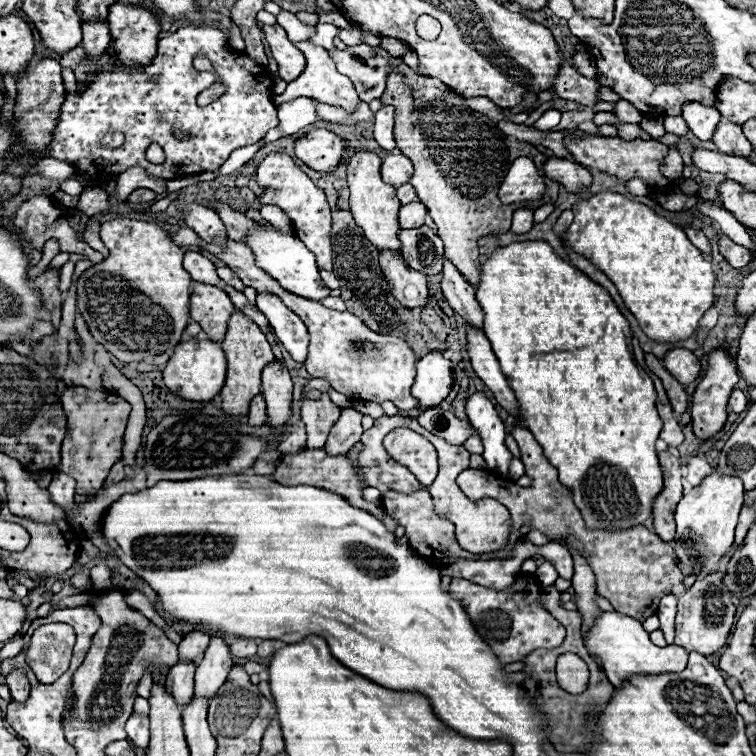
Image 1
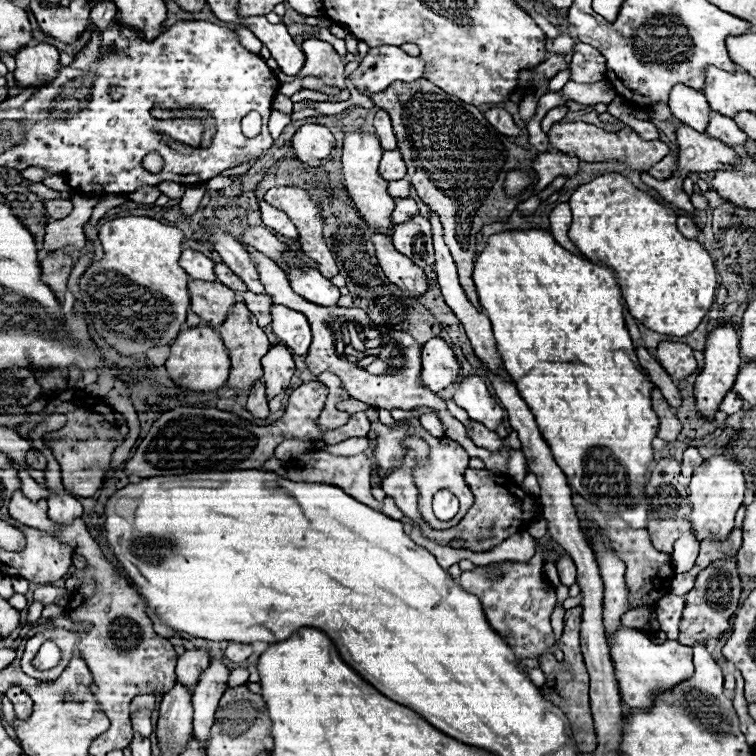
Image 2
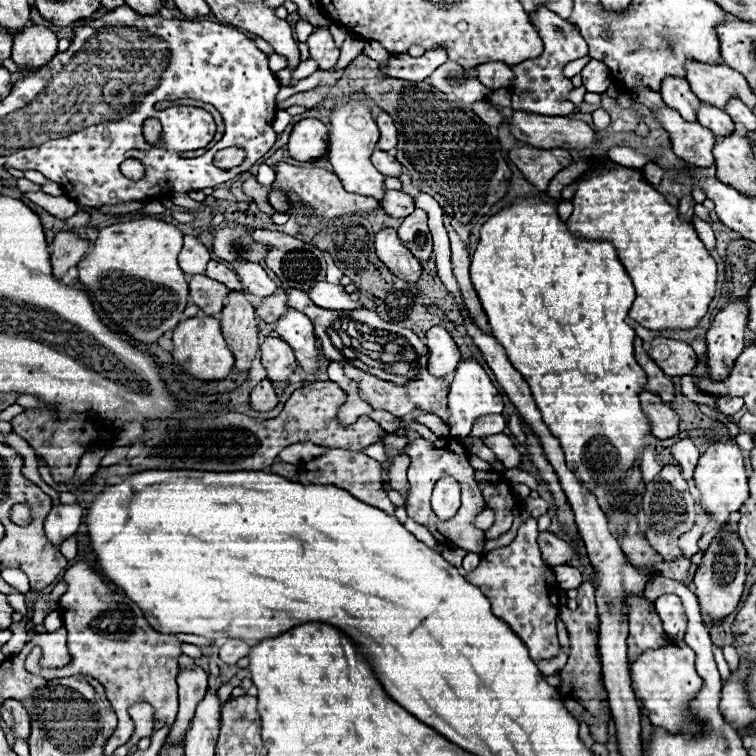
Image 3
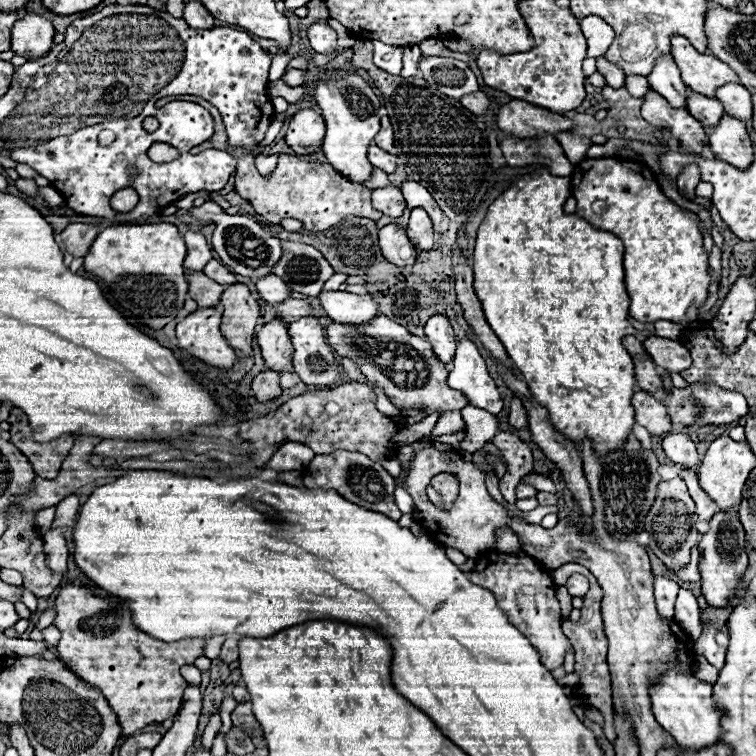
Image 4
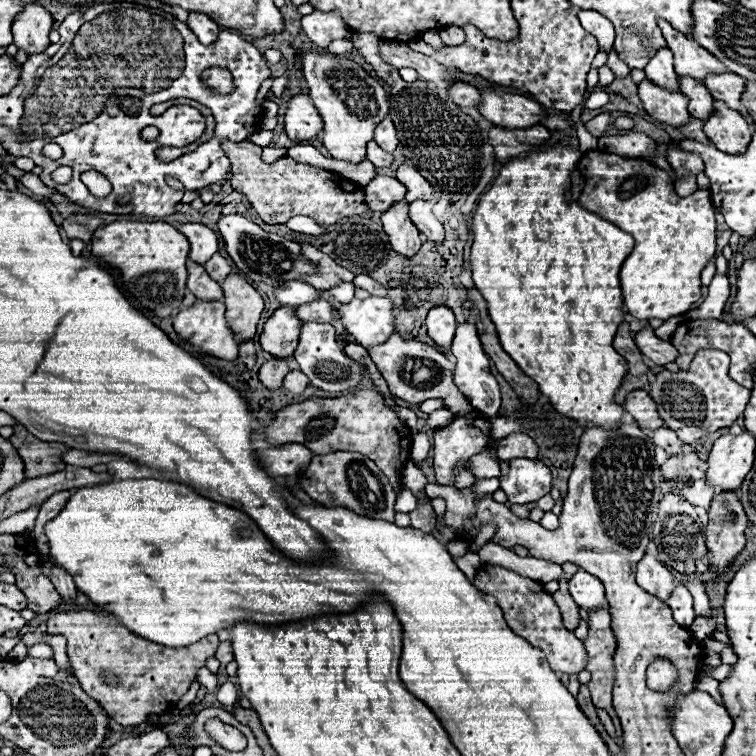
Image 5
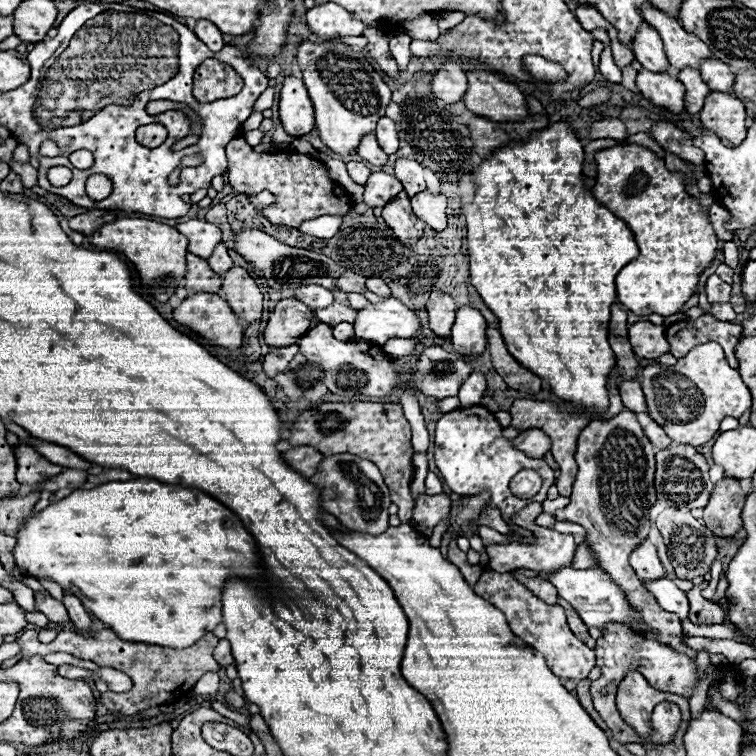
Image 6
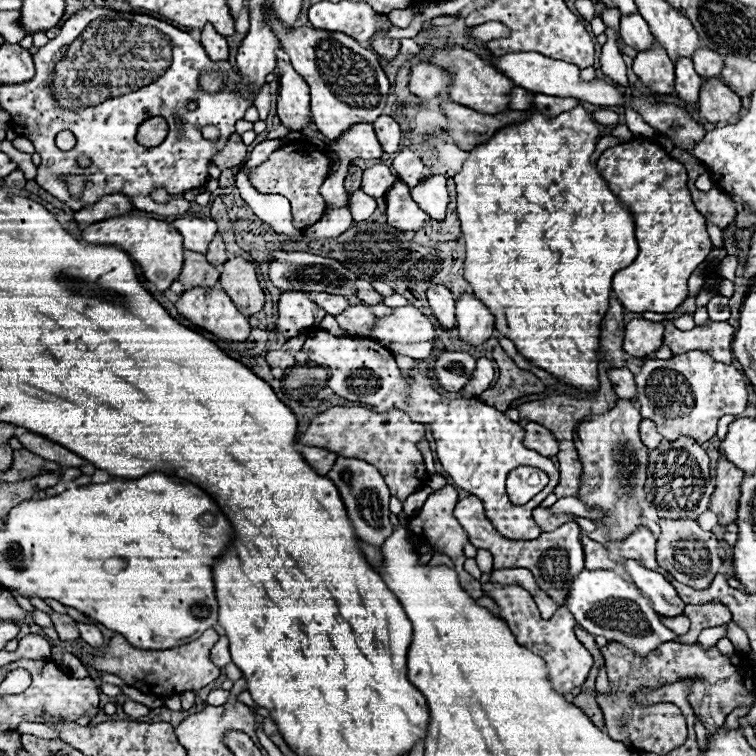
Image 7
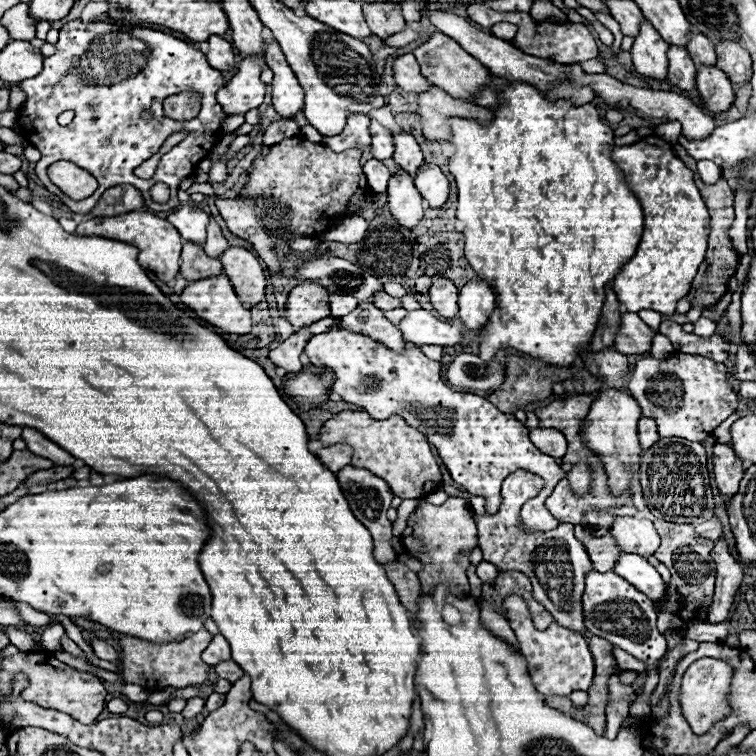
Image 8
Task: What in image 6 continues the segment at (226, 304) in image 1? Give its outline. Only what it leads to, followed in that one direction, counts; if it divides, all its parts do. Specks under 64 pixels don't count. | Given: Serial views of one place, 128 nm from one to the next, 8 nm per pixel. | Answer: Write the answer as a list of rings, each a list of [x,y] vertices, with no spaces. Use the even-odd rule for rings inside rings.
[[[186,254],[186,276],[184,276],[184,286],[190,292],[200,292],[200,290],[212,290],[218,292],[222,286],[222,278],[210,270],[208,260],[198,258],[194,254]]]

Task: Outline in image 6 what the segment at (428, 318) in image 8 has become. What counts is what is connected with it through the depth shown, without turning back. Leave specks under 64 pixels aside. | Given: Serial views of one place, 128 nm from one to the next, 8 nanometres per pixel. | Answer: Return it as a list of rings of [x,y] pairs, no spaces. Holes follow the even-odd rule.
[[[390,298],[360,310],[354,330],[356,338],[382,346],[390,338],[416,338],[422,330],[422,322],[414,310],[406,308],[400,300]]]

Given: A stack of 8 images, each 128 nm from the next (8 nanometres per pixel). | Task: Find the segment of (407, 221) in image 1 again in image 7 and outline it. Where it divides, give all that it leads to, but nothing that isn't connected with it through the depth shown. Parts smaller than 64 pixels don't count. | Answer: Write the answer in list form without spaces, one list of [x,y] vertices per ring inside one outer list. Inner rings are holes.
[[[378,162],[376,166],[372,168],[366,168],[364,170],[364,176],[362,176],[362,190],[366,194],[372,194],[372,198],[380,198],[386,194],[388,186],[392,186],[392,182],[396,182],[398,178],[392,174],[392,170]]]

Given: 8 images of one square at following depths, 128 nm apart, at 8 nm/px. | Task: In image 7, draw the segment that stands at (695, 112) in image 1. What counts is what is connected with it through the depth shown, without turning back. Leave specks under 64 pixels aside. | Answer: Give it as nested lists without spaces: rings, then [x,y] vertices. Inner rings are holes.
[[[626,14],[620,18],[620,36],[624,38],[626,44],[636,48],[638,52],[648,48],[648,42],[652,42],[652,34],[648,30],[648,24],[644,18],[636,14]]]

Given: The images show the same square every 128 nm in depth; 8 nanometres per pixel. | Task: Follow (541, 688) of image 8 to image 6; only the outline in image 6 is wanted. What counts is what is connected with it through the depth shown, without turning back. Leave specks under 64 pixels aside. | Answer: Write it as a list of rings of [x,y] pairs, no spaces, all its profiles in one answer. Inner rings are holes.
[[[484,570],[476,584],[476,594],[486,598],[494,608],[502,610],[506,614],[506,620],[512,628],[512,632],[522,638],[528,646],[538,650],[540,654],[546,656],[548,666],[558,678],[574,680],[580,682],[588,678],[590,670],[596,666],[596,656],[594,650],[588,648],[584,642],[580,642],[568,628],[564,608],[562,606],[548,606],[540,602],[524,584],[520,584],[516,578],[510,574],[496,574],[494,570]]]

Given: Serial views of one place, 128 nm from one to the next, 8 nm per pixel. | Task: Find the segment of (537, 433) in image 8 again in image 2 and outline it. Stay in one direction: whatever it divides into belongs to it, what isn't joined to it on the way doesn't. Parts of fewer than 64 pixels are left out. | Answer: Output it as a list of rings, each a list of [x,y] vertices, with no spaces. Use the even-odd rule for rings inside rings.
[[[472,422],[472,430],[474,430],[472,438],[474,438],[476,446],[486,448],[486,450],[490,450],[490,452],[502,452],[502,450],[504,450],[502,438],[500,438],[496,432],[488,430],[486,426],[482,426],[482,424],[478,424],[478,422]]]

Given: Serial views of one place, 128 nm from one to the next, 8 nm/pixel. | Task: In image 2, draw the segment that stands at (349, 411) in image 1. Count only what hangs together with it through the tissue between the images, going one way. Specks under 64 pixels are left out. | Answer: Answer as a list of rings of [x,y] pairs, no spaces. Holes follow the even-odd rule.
[[[314,380],[298,386],[288,400],[286,412],[280,420],[268,426],[254,426],[244,418],[238,418],[230,412],[222,412],[216,408],[176,408],[172,412],[164,412],[136,454],[124,464],[126,474],[134,474],[140,478],[148,476],[178,476],[192,472],[228,472],[228,470],[248,470],[262,468],[268,458],[274,456],[274,450],[280,442],[288,438],[308,438],[312,442],[324,440],[326,444],[338,444],[348,438],[364,438],[370,430],[370,420],[364,412],[352,414],[348,424],[334,430],[320,430],[316,418],[324,410],[328,398],[328,388]]]

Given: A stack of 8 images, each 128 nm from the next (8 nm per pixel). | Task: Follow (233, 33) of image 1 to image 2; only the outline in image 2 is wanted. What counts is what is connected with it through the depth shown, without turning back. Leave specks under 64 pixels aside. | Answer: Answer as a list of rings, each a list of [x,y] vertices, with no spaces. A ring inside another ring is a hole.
[[[237,26],[234,29],[237,38],[248,51],[259,54],[262,49],[262,42],[245,26]]]

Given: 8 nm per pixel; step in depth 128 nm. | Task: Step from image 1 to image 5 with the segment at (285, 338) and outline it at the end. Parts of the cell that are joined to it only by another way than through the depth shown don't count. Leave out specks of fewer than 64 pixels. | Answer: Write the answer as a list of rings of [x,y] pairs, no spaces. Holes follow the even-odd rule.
[[[306,322],[302,326],[300,342],[294,352],[296,362],[300,364],[302,372],[310,378],[310,384],[324,390],[324,392],[348,392],[356,390],[366,374],[366,366],[358,360],[352,360],[346,352],[344,346],[336,338],[336,330],[332,324],[318,324],[318,322]]]

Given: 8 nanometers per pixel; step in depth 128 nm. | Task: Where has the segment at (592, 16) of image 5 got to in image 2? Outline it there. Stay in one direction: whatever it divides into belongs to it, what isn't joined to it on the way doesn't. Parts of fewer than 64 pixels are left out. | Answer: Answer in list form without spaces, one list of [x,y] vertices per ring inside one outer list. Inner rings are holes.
[[[570,64],[566,70],[559,72],[554,78],[549,81],[548,92],[558,92],[571,79]]]

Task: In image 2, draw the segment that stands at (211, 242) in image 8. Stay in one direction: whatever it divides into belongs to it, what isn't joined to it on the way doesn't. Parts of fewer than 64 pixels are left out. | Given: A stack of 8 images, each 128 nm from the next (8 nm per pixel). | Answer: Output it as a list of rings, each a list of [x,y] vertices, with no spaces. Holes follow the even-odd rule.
[[[216,264],[214,274],[216,274],[216,280],[218,282],[222,282],[228,288],[232,288],[234,292],[246,292],[248,290],[244,286],[244,282],[240,282],[240,278],[236,278],[236,274],[232,274],[232,270],[226,264]]]

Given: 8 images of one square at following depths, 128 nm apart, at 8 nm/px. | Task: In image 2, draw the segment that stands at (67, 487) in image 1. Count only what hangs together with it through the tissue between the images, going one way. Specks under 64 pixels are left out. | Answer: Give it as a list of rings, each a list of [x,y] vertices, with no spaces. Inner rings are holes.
[[[68,492],[62,494],[50,494],[48,498],[50,510],[48,510],[48,518],[56,524],[70,524],[76,518],[82,516],[82,504],[78,498],[74,498]]]

